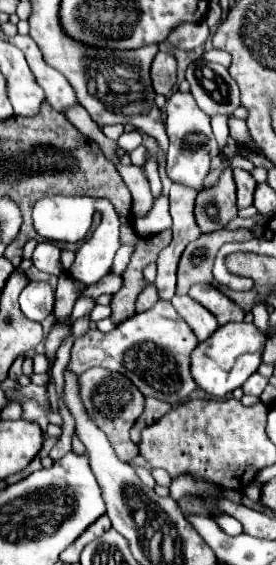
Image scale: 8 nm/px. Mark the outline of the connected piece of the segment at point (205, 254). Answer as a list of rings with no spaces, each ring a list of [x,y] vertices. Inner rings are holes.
[[[219,229],[213,233],[203,233],[199,239],[191,241],[179,259],[177,293],[185,295],[189,287],[195,283],[209,283],[217,287],[211,275],[211,267],[213,267],[213,259],[217,251],[221,249],[221,245],[229,241],[249,241],[253,237],[255,235],[251,229],[235,229],[235,231]]]

